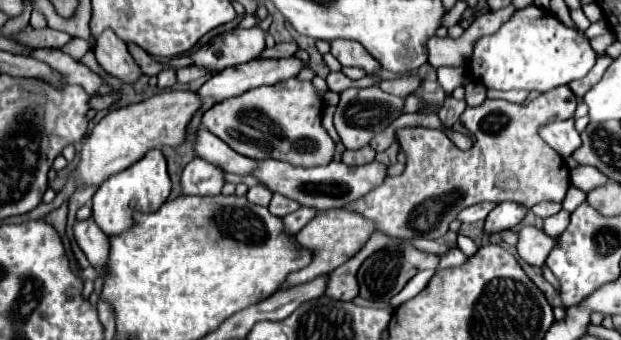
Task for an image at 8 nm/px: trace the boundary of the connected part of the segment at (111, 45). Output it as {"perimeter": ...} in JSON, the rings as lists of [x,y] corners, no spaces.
{"perimeter":[[[106,30],[94,38],[94,54],[96,54],[96,60],[100,62],[100,66],[120,80],[134,82],[142,74],[138,64],[128,54],[122,38],[118,38],[110,30]]]}

